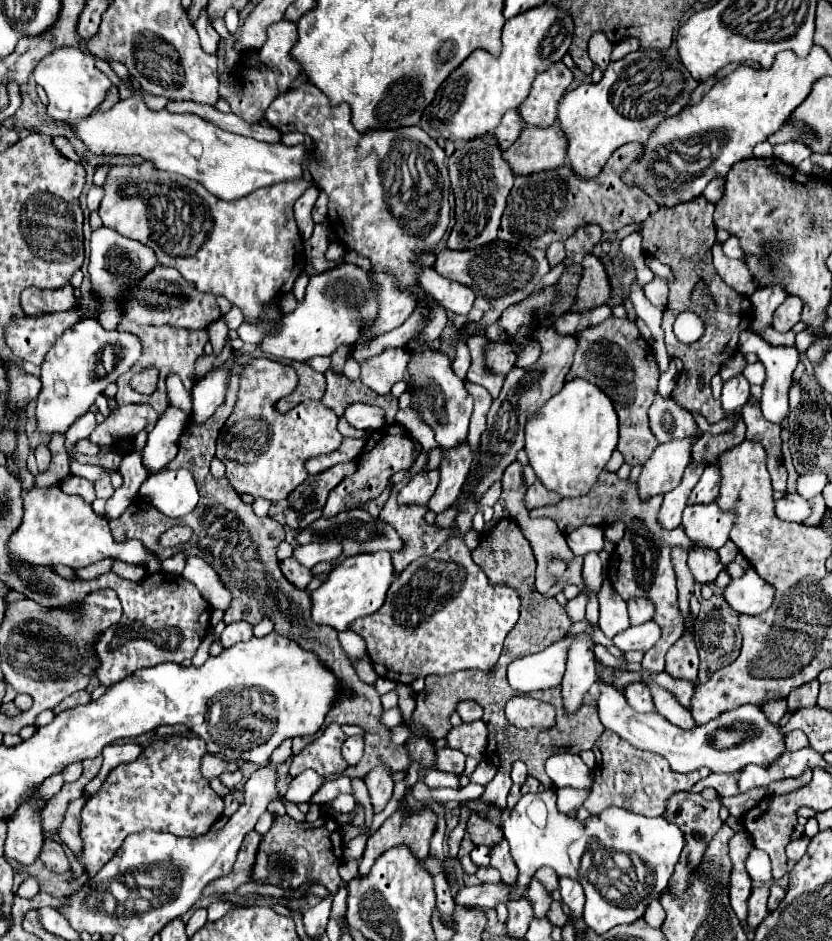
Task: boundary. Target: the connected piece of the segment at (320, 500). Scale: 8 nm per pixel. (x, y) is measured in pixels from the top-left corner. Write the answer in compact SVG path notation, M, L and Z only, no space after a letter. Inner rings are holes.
M350 461L336 465L320 475L310 475L300 487L296 487L296 491L292 491L292 495L288 497L288 507L294 509L298 517L304 517L314 509L322 509L332 487L336 487L344 477L352 475L354 471L356 471L356 463Z

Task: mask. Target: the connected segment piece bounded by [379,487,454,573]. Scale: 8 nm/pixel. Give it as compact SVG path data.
M394 487L390 491L390 499L386 501L386 505L380 511L379 518L384 519L384 523L396 527L396 533L400 535L400 539L404 539L404 551L390 553L392 563L396 565L396 573L400 573L414 559L432 555L442 543L454 534L454 531L451 528L438 529L428 523L422 525L422 517L428 511L428 507L418 507L418 505L398 507L396 495L398 495L398 489Z

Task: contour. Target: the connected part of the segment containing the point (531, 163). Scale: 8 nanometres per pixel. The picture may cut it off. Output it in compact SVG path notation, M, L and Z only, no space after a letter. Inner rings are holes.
M524 127L516 143L504 151L514 175L550 171L566 163L566 141L556 127Z

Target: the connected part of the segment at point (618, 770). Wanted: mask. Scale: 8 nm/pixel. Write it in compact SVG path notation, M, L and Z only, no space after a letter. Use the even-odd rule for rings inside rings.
M604 731L598 737L592 751L596 753L598 765L596 765L596 781L592 785L592 793L584 801L584 807L590 811L590 815L598 815L606 807L616 805L634 813L642 813L646 817L660 817L664 813L668 799L676 791L690 791L694 783L710 775L708 769L698 769L696 775L672 773L664 757L632 747L612 731Z

